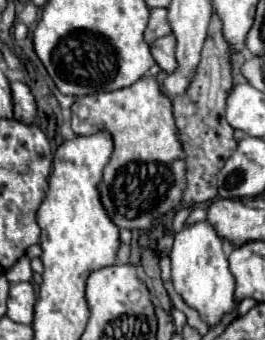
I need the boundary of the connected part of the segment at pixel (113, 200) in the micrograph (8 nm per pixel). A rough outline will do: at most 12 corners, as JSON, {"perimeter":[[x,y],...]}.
{"perimeter":[[154,76],[72,104],[74,134],[108,130],[100,184],[120,228],[176,210],[186,154]]}

